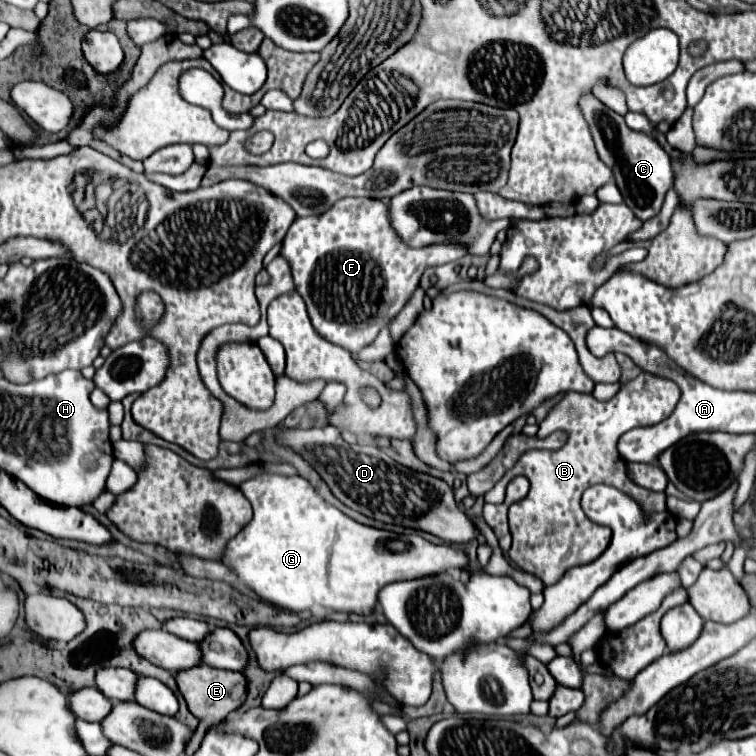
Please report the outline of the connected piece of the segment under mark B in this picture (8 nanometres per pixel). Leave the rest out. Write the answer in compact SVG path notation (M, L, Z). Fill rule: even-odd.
M641 372L635 380L625 382L621 390L609 400L599 402L591 394L567 392L563 400L547 414L539 424L539 438L563 430L569 438L559 450L529 450L521 460L505 472L493 490L485 494L485 502L501 504L505 500L505 488L515 476L525 476L531 482L529 494L513 502L509 508L509 528L513 546L509 558L525 572L543 580L545 586L555 584L569 568L589 564L599 558L611 540L611 528L593 524L581 510L581 494L587 486L607 484L613 486L635 502L645 502L645 512L663 512L665 494L645 490L633 484L627 476L625 460L617 452L617 440L639 426L653 426L665 420L677 406L681 390L675 382Z

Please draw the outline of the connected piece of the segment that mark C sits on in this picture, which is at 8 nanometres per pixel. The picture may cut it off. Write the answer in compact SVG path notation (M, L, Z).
M593 92L581 96L579 108L593 134L599 158L613 170L615 182L623 194L625 204L639 220L645 222L653 218L661 210L665 192L673 186L673 170L669 154L659 146L659 142L653 136L631 130L625 124L625 118L609 110L601 100L595 98Z

